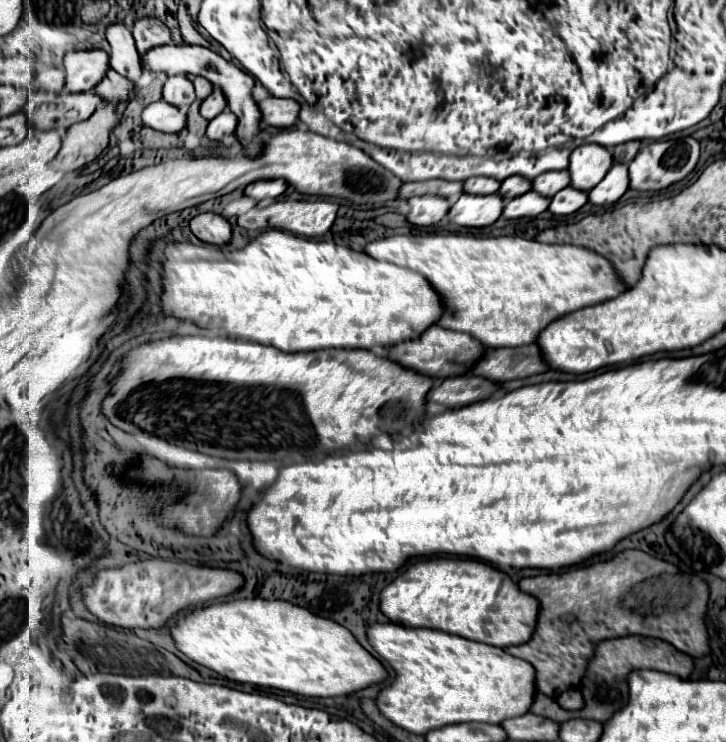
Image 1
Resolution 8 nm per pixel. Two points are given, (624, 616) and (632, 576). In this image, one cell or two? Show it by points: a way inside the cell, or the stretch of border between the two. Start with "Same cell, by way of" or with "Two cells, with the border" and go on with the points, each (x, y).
Same cell, by way of (628, 596)

